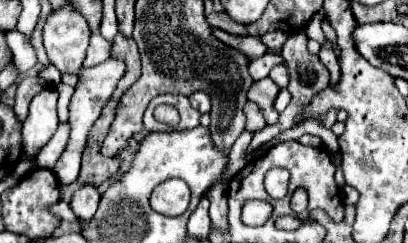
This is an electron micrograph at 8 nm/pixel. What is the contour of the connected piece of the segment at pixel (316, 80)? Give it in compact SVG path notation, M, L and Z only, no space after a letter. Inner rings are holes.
M297 29L297 31L293 31L293 33L289 35L287 43L285 43L283 49L281 49L281 55L283 55L283 59L285 59L285 65L287 65L289 77L291 77L291 79L289 79L289 85L287 85L287 89L289 89L289 93L291 93L291 103L289 103L287 109L279 115L279 119L277 119L275 125L267 125L267 127L263 127L261 131L257 131L257 133L253 135L251 147L249 147L249 151L247 151L247 159L249 159L249 161L253 159L253 153L255 153L255 149L257 149L259 145L263 145L265 141L269 141L269 139L273 139L275 135L279 135L279 129L285 131L285 129L295 127L295 125L303 119L303 109L311 103L311 99L313 99L319 91L323 91L323 89L329 85L329 71L327 71L327 67L321 63L319 55L307 51L307 35L305 35L303 29Z

